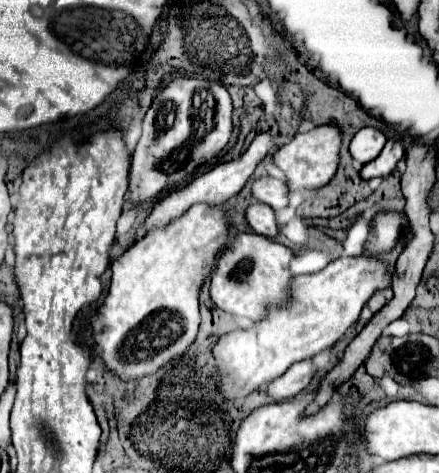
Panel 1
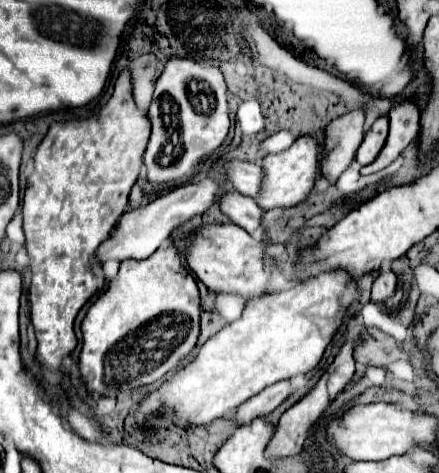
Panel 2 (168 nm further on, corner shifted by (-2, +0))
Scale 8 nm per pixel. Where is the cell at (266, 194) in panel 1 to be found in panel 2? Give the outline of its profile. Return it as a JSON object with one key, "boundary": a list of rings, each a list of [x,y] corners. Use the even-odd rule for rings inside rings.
{"boundary":[[[231,160],[227,164],[227,174],[233,184],[233,188],[245,196],[255,198],[261,190],[263,182],[263,168],[251,162],[241,162],[241,160]]]}

